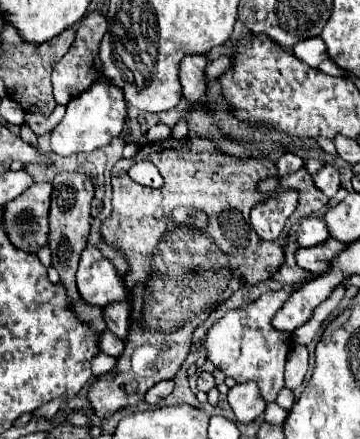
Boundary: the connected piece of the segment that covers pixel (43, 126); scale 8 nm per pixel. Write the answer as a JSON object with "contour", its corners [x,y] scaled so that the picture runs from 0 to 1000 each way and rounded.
{"contour":[[[158,239],[136,267],[119,267],[100,257],[72,257],[69,280],[103,308],[114,310],[139,303],[181,262],[183,241]]]}

